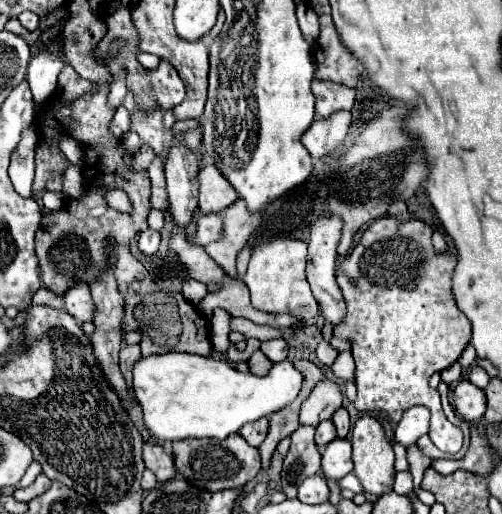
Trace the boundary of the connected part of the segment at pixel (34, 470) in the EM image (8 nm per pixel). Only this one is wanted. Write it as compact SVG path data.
M33 462L33 464L27 468L27 472L25 472L25 476L21 478L21 482L17 484L17 488L25 488L25 486L29 486L39 474L41 474L41 466L39 466L37 462Z

